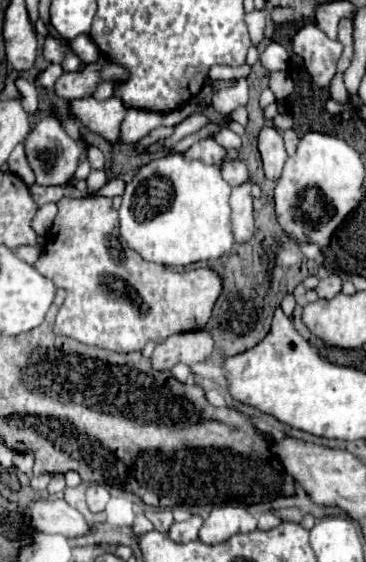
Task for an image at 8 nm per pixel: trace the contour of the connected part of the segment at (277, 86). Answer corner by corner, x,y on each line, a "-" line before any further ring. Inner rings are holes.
287,71
269,73
269,87
277,99
287,99
293,93
293,81
287,75

